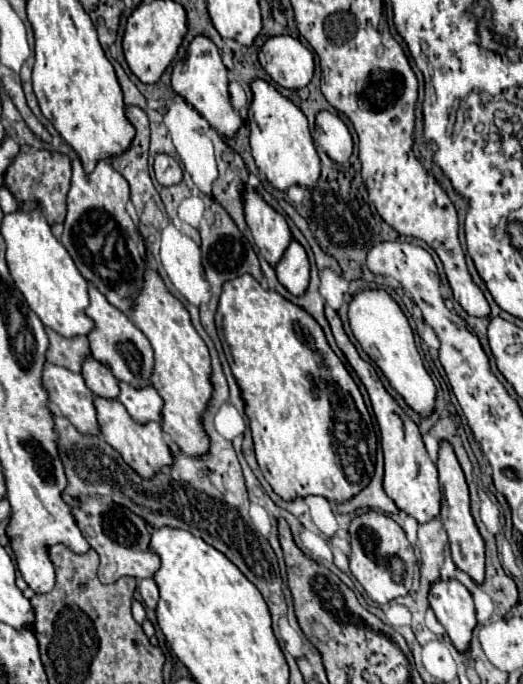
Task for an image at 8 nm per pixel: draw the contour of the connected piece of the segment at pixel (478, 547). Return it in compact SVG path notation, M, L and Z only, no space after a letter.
M441 440L437 468L439 468L441 492L443 492L443 498L445 498L445 504L447 504L447 506L443 506L441 518L443 518L443 526L447 530L447 536L449 536L453 562L457 564L457 568L467 572L477 584L481 584L483 574L485 574L485 546L483 546L483 538L481 538L479 528L477 528L477 524L473 520L473 514L471 514L471 500L469 500L465 474L463 474L459 462L457 462L453 446L447 440Z

